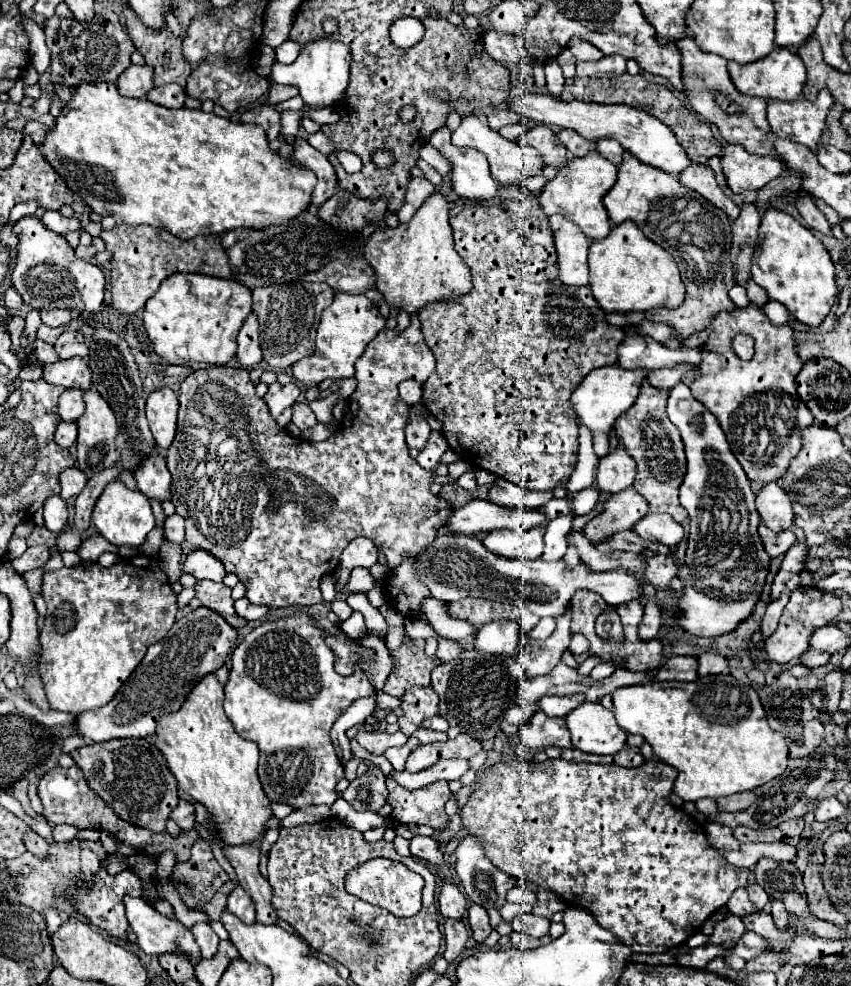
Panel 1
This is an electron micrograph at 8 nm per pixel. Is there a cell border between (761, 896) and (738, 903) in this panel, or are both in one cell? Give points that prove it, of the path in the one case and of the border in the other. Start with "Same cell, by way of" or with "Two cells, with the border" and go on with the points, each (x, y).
Two cells, with the border (746, 887), (748, 897), (751, 899), (751, 902), (755, 904), (755, 906), (758, 908), (758, 911)

